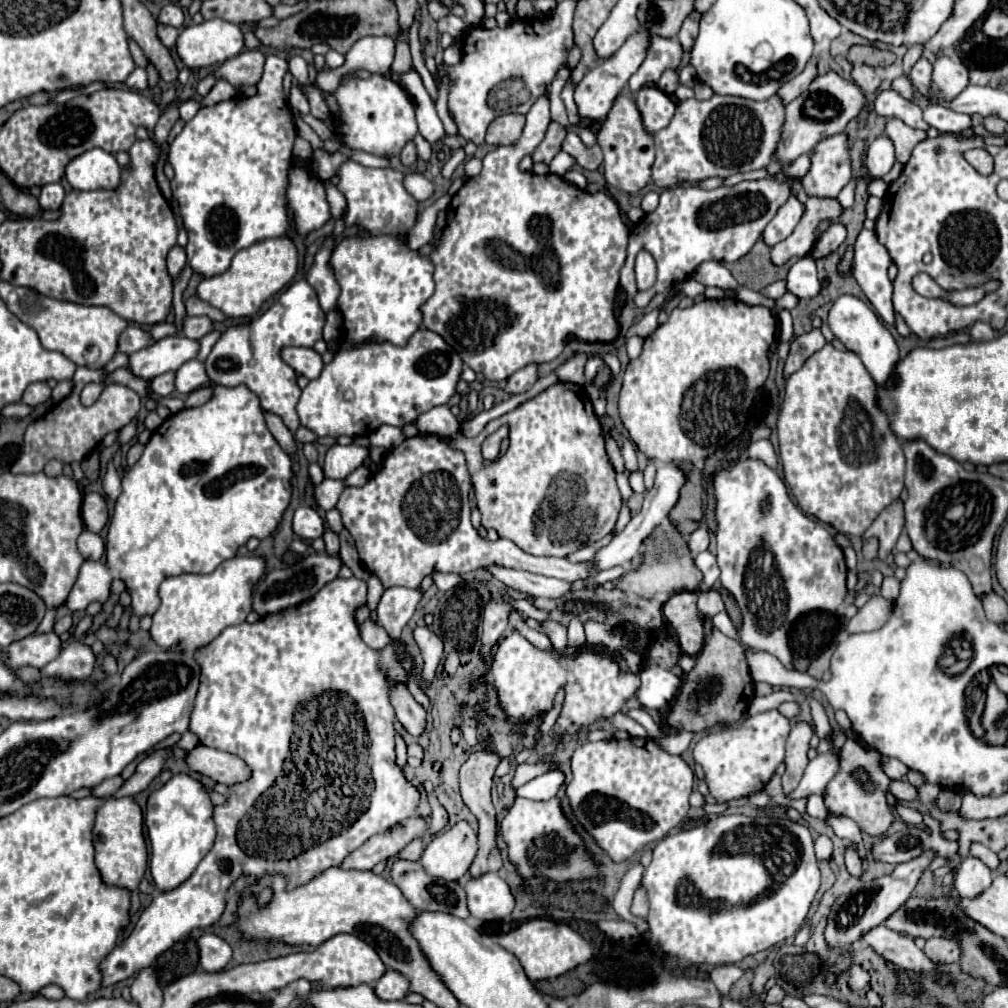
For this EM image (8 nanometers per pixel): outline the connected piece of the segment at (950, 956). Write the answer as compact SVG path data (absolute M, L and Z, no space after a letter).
M931 937L925 943L925 955L931 961L941 961L941 963L953 963L961 957L961 945L955 939L945 939L945 937Z

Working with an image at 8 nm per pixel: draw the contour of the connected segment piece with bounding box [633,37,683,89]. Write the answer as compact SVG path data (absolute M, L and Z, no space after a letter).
M653 37L643 65L633 75L633 89L641 89L643 85L655 85L663 75L663 71L667 69L677 71L681 57L683 57L683 49L677 39L669 41L663 37Z

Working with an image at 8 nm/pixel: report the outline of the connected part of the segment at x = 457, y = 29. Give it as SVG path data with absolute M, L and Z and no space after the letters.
M441 17L439 21L437 21L437 25L439 25L439 33L443 33L443 31L447 31L447 33L451 33L455 39L459 39L461 35L463 35L463 31L465 31L465 23L463 23L463 19L459 19L459 17Z

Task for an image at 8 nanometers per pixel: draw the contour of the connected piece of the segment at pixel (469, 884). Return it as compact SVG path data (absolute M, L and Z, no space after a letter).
M485 873L485 877L479 879L467 877L463 885L473 917L479 917L483 921L497 921L511 915L515 897L511 893L511 887L497 873Z

